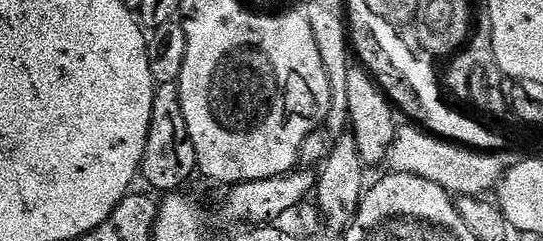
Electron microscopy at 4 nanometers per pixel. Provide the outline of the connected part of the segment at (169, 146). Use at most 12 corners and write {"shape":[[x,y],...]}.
{"shape":[[178,82],[158,84],[141,167],[175,192],[196,173]]}

